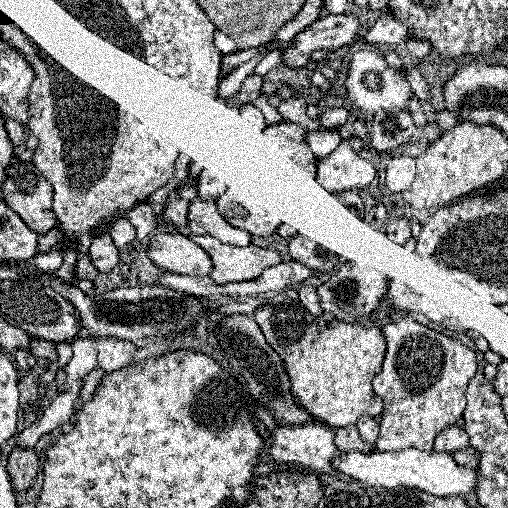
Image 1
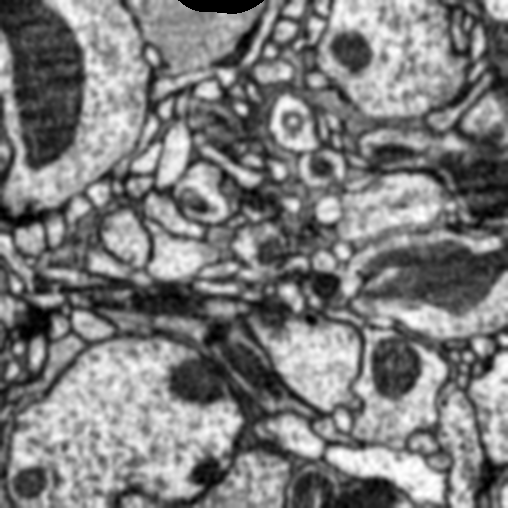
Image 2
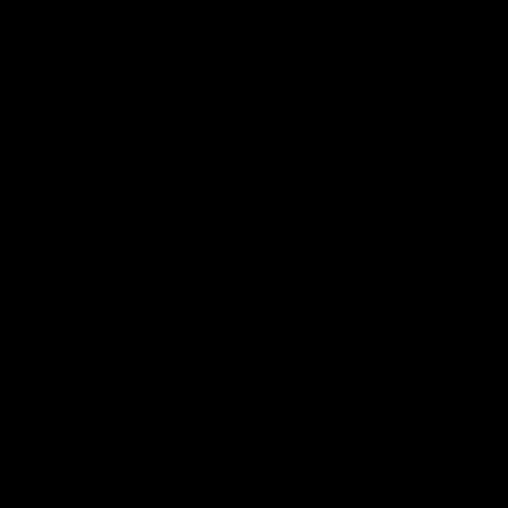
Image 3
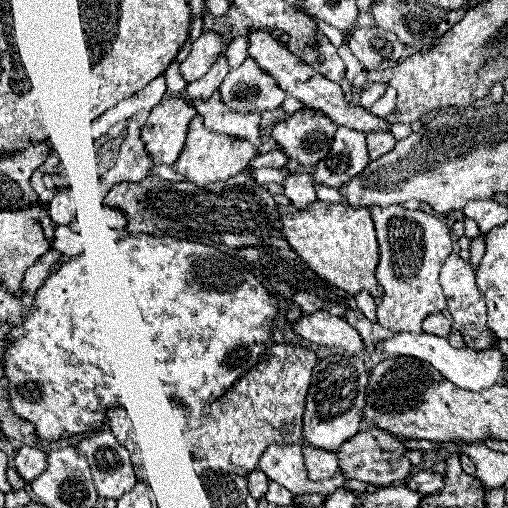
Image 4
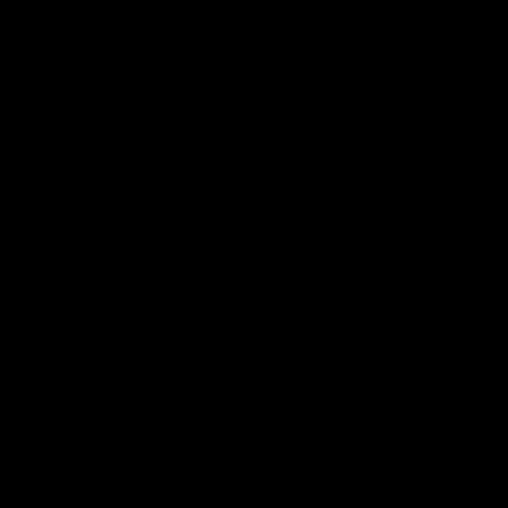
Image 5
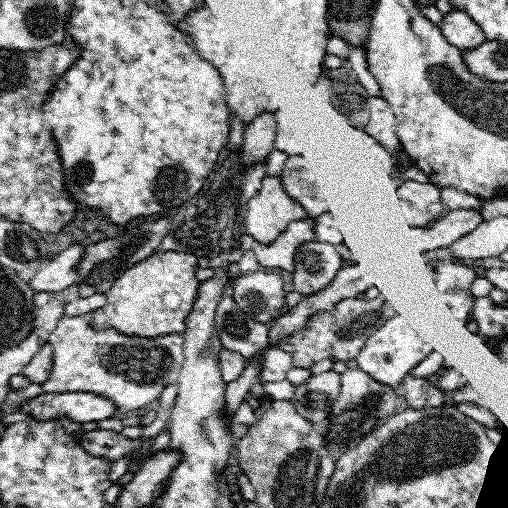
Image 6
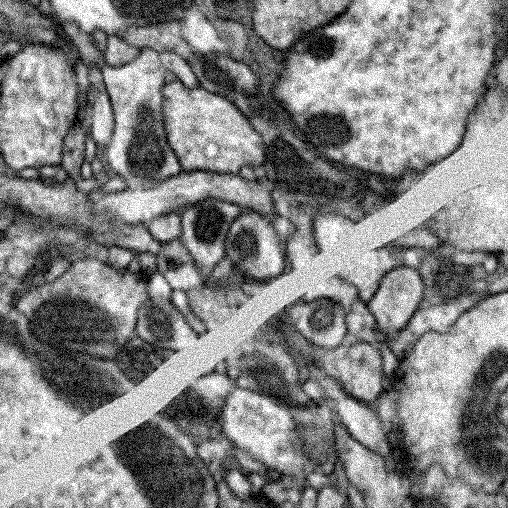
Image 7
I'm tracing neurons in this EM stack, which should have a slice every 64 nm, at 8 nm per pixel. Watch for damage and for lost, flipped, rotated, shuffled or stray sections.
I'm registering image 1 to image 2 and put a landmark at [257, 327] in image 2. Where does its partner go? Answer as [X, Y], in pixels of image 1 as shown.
[280, 336]

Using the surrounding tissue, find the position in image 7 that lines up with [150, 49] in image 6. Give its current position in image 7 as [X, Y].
[455, 68]

